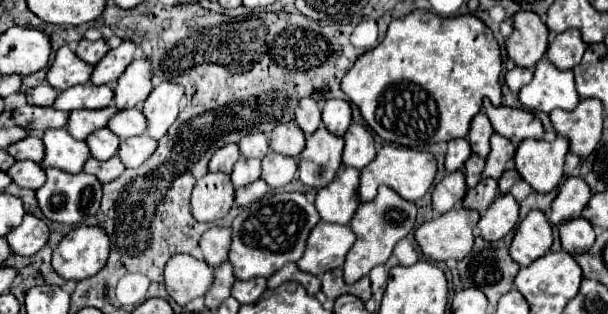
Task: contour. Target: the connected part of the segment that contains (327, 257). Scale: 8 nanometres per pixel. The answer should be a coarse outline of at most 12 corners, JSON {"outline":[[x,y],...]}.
{"outline":[[320,220],[296,266],[314,276],[344,264],[356,236]]}

